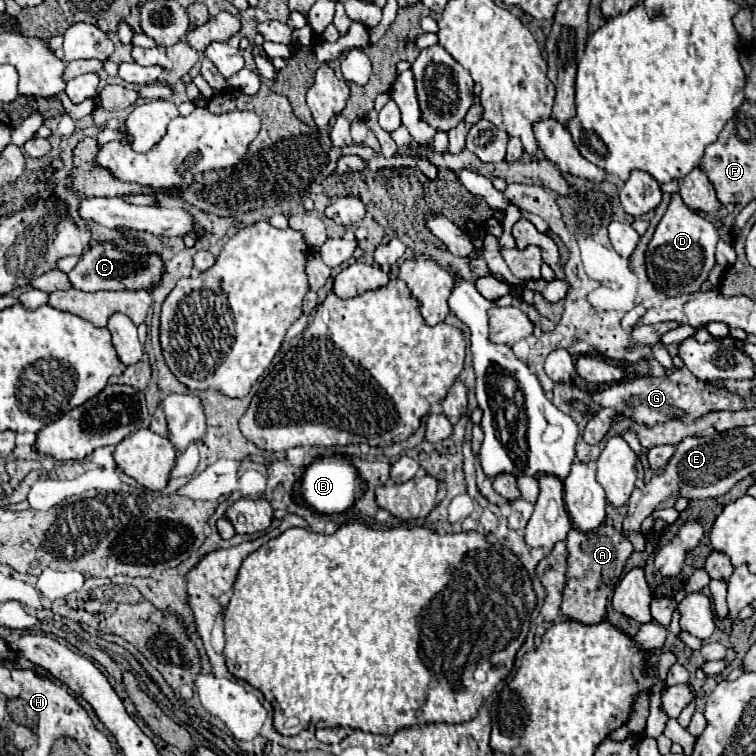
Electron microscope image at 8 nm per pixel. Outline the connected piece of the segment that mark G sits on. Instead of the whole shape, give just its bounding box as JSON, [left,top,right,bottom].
[583,366,747,444]

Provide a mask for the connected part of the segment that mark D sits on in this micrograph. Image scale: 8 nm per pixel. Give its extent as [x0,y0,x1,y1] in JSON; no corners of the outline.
[645,194,719,296]

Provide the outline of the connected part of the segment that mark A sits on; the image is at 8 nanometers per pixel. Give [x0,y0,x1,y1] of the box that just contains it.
[561,524,633,624]

